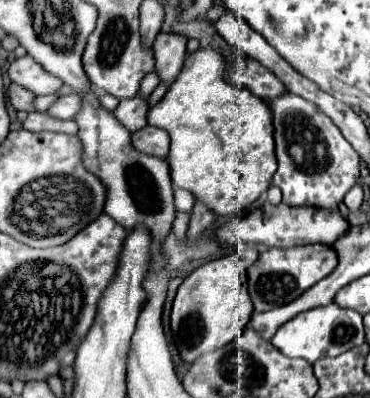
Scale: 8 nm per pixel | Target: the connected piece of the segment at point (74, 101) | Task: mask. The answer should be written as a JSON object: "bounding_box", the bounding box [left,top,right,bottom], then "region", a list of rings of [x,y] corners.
{"bounding_box":[48,93,82,119],"region":[[[72,93],[72,95],[66,95],[66,97],[60,97],[50,109],[48,113],[52,117],[58,117],[58,119],[72,119],[76,117],[76,113],[80,111],[80,105],[82,105],[82,97]]]}

